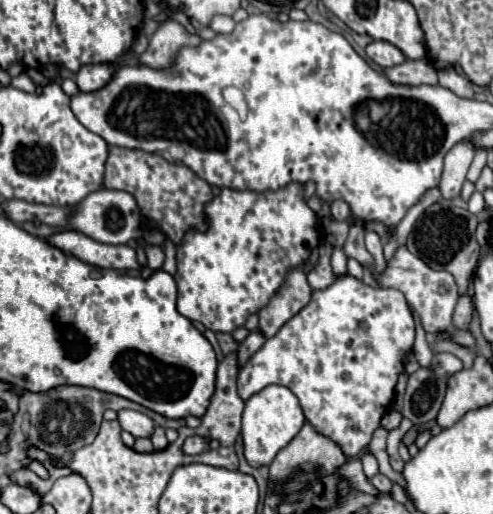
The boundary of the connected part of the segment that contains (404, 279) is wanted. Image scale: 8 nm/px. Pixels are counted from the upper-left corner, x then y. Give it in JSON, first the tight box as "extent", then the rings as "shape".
{"extent":[375,247,459,333],"shape":[[[401,247],[395,253],[395,257],[387,263],[387,271],[383,275],[375,273],[375,279],[379,281],[381,287],[395,287],[405,295],[407,303],[419,313],[423,329],[427,333],[439,333],[453,327],[451,317],[459,299],[459,289],[451,273],[429,269],[429,265],[425,265],[417,255],[409,253],[407,247]]]}

